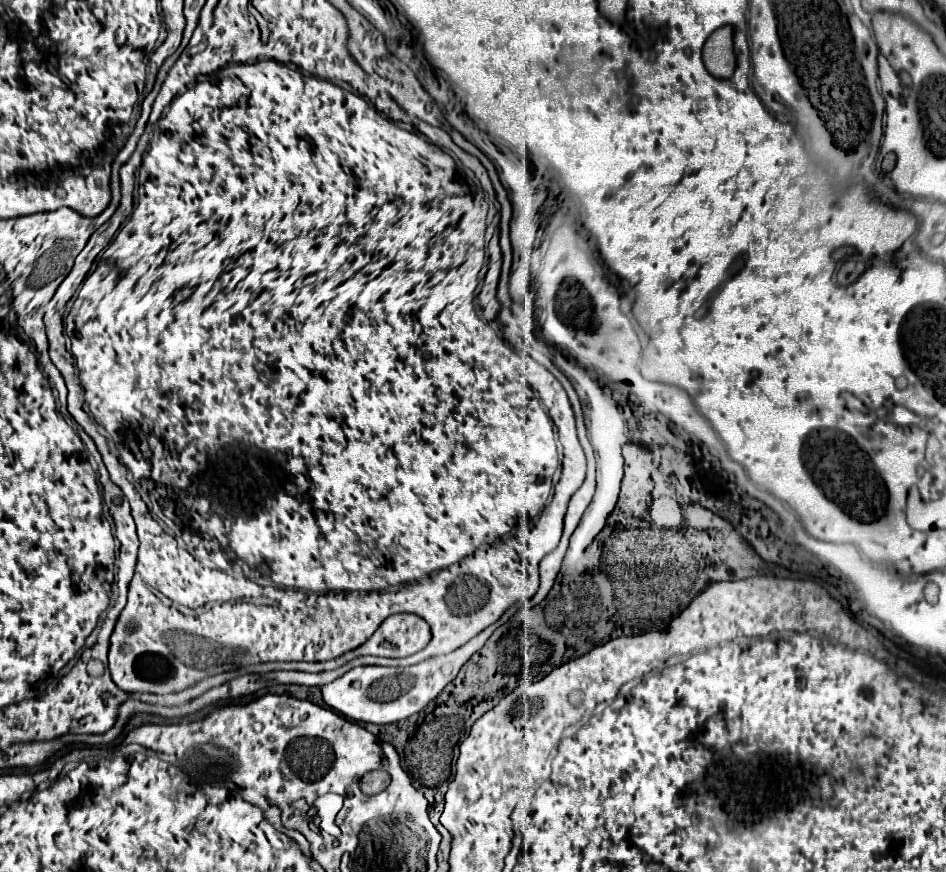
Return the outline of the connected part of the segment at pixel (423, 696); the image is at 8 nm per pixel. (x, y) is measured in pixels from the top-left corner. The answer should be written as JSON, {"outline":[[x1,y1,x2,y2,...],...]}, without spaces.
{"outline":[[506,613,498,623,480,631,476,637,472,637,468,643,464,643,456,651,430,657,412,667,354,667,344,677,322,687,324,701,332,709,340,711,344,717,348,717,352,721,360,721,360,723,386,725,386,723,396,723,396,721,408,719,410,715,420,713,432,699,438,697,438,693,452,679,456,679,460,667,486,643,486,639,492,635,492,631,498,625,502,625,508,617,510,617,510,613]]}

